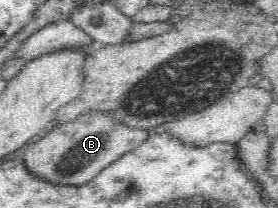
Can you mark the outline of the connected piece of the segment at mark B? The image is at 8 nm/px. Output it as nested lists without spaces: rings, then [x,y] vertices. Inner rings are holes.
[[[93,111],[79,115],[79,118],[69,124],[50,127],[37,138],[35,144],[28,146],[19,158],[25,162],[25,167],[37,176],[43,176],[55,184],[81,186],[93,180],[113,160],[141,146],[147,136],[147,130],[129,128],[109,114]]]

